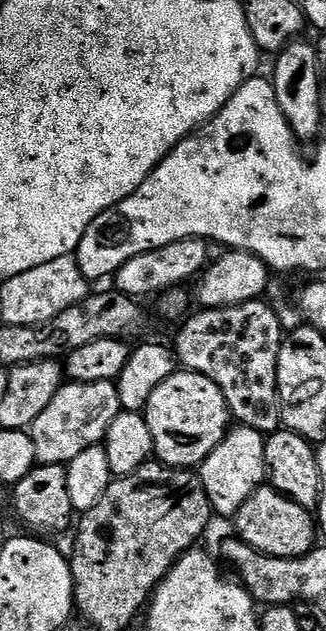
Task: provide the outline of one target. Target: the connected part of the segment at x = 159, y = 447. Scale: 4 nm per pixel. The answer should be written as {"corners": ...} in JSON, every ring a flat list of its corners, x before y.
{"corners":[[185,369,175,370,172,377,168,377,168,381,164,381,164,385,160,385,160,389,156,389,156,393,152,393,152,397,148,401,146,410,144,412,146,420,148,421,148,429,152,429,152,441,154,442,154,455,157,456,161,462,165,463,167,467,185,467,187,469,197,468,207,457,212,453,212,449,216,449,216,445,220,445,220,441,224,441,227,431,232,426,232,416,230,414,230,406,224,401,224,393,212,382,208,377,204,377,195,371,188,371]]}

